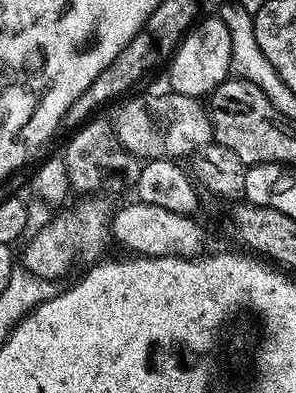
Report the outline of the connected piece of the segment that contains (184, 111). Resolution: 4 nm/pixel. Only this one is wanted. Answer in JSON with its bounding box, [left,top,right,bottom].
[114,91,213,159]

